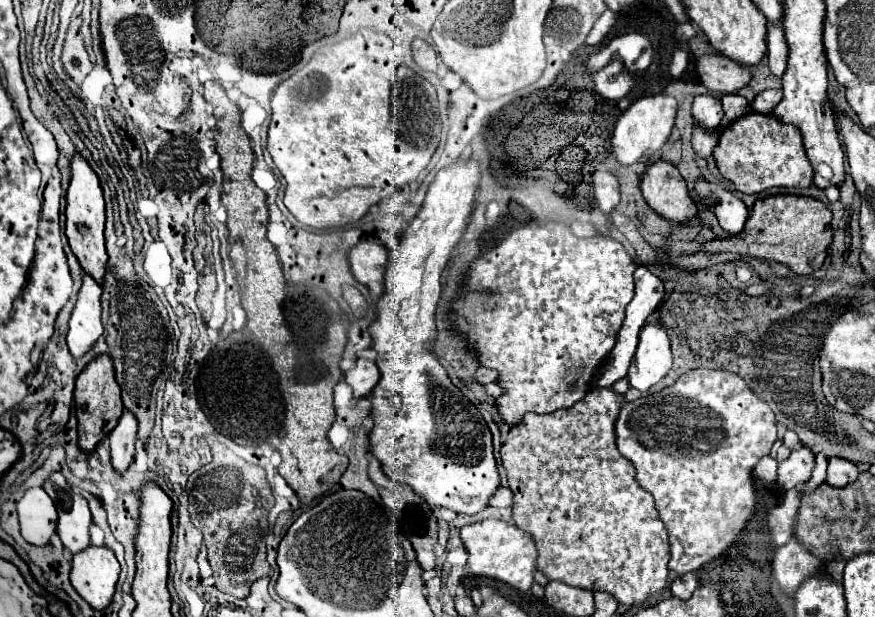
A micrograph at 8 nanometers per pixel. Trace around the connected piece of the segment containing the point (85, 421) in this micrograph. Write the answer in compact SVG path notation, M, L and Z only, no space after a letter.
M97 356L75 380L75 414L79 422L79 448L83 452L93 452L97 444L111 434L111 430L117 426L117 420L121 418L123 402L121 402L121 390L115 382L115 370L109 356Z

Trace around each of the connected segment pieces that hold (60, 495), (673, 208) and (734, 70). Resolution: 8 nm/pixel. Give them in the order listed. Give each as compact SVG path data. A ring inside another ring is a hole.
M53 472L45 482L43 490L53 498L57 506L57 512L59 512L57 534L63 546L71 554L79 554L79 550L91 546L89 526L93 520L91 520L87 500L81 494L71 490L71 486L65 482L61 472Z
M665 160L653 162L641 176L641 192L647 204L667 220L689 222L697 214L679 170Z
M721 54L697 58L697 74L711 92L721 94L733 94L739 88L747 86L751 80L749 68Z

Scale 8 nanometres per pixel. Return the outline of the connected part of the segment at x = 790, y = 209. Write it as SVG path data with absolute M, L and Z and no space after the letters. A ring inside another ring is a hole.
M769 196L757 200L749 220L745 222L739 240L711 240L703 244L707 252L735 252L739 256L755 256L761 260L773 260L785 264L795 274L811 274L819 270L827 258L827 250L833 242L831 210L815 200L803 196Z

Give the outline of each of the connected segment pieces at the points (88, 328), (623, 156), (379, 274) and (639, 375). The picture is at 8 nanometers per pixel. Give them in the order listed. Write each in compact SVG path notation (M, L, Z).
M83 274L83 286L79 290L79 300L73 308L67 334L67 346L75 360L81 358L103 334L99 300L101 286L89 274Z
M655 94L635 100L615 122L611 146L617 160L625 166L631 166L635 162L647 162L651 154L657 152L667 142L675 122L675 112L677 112L677 100L673 96Z
M359 242L347 252L351 274L357 282L383 282L383 272L387 268L387 248L371 242Z
M651 320L639 332L639 346L627 372L629 386L639 392L647 392L663 376L667 376L669 368L671 342L667 338L667 330L659 320Z

